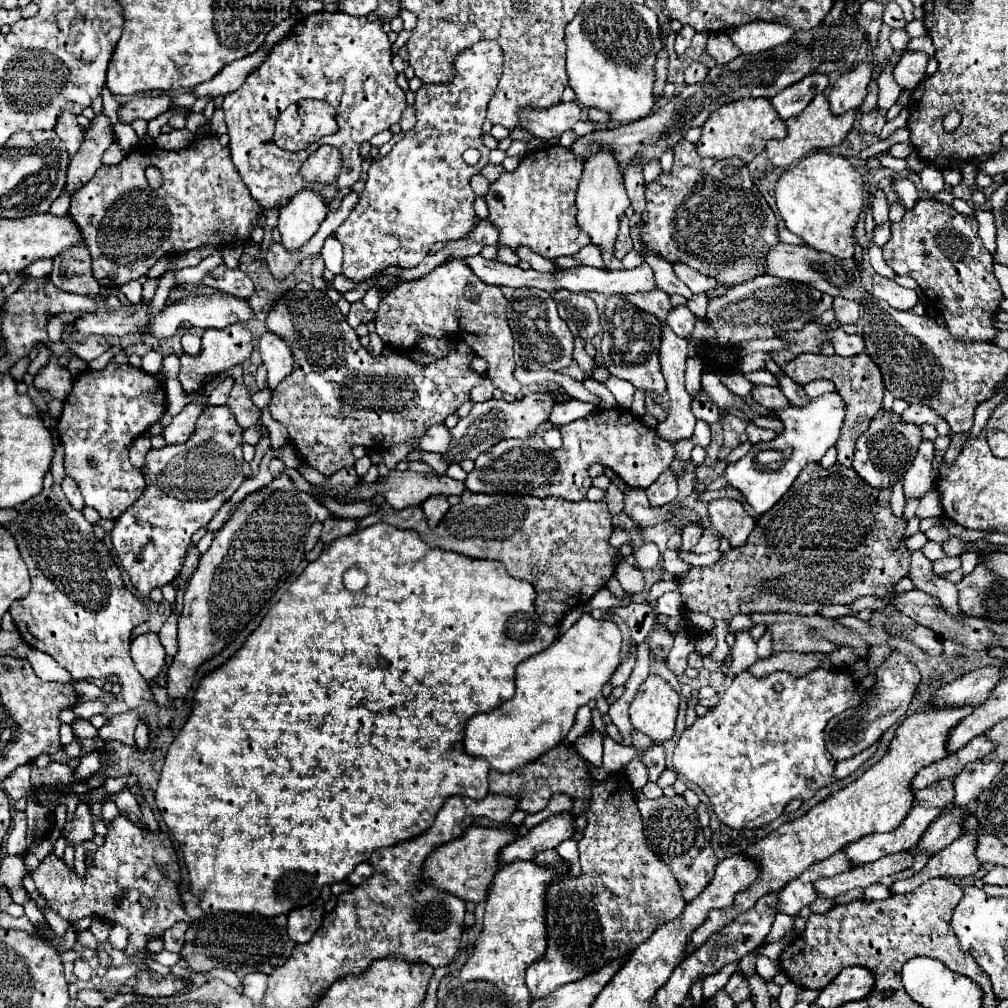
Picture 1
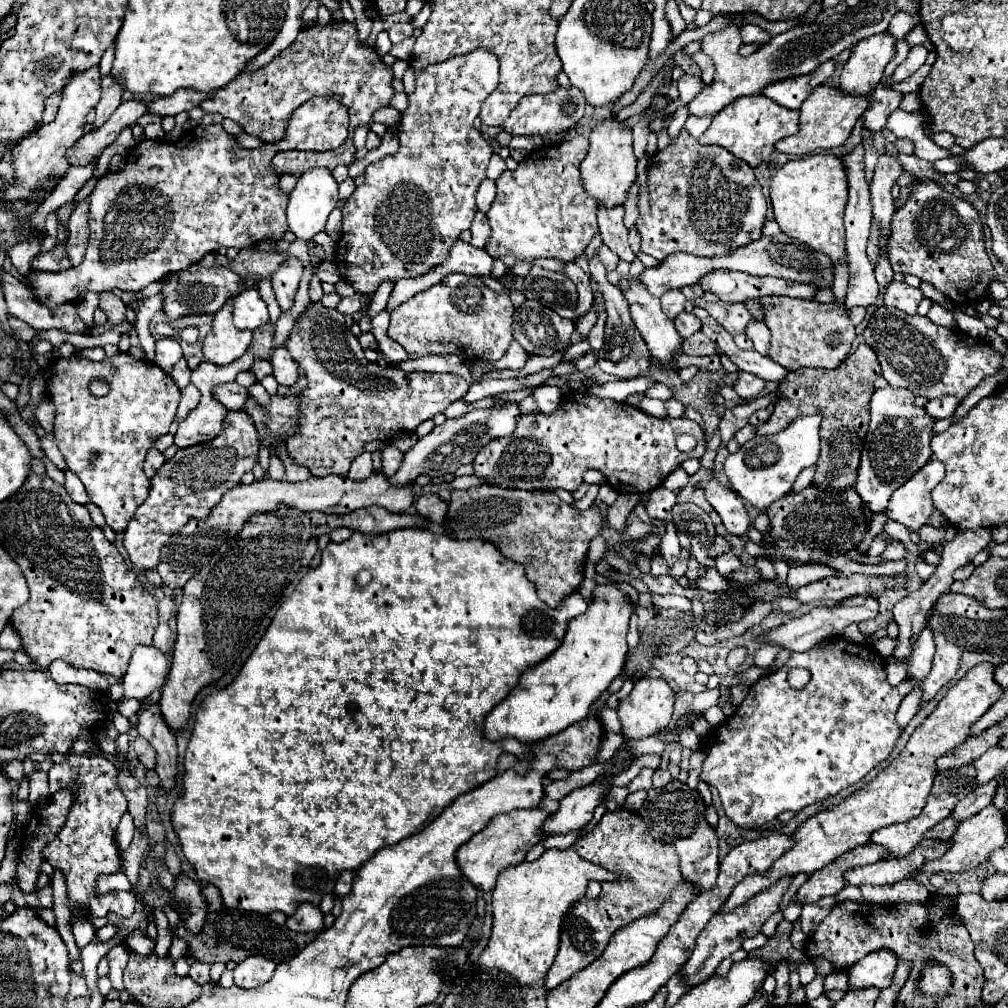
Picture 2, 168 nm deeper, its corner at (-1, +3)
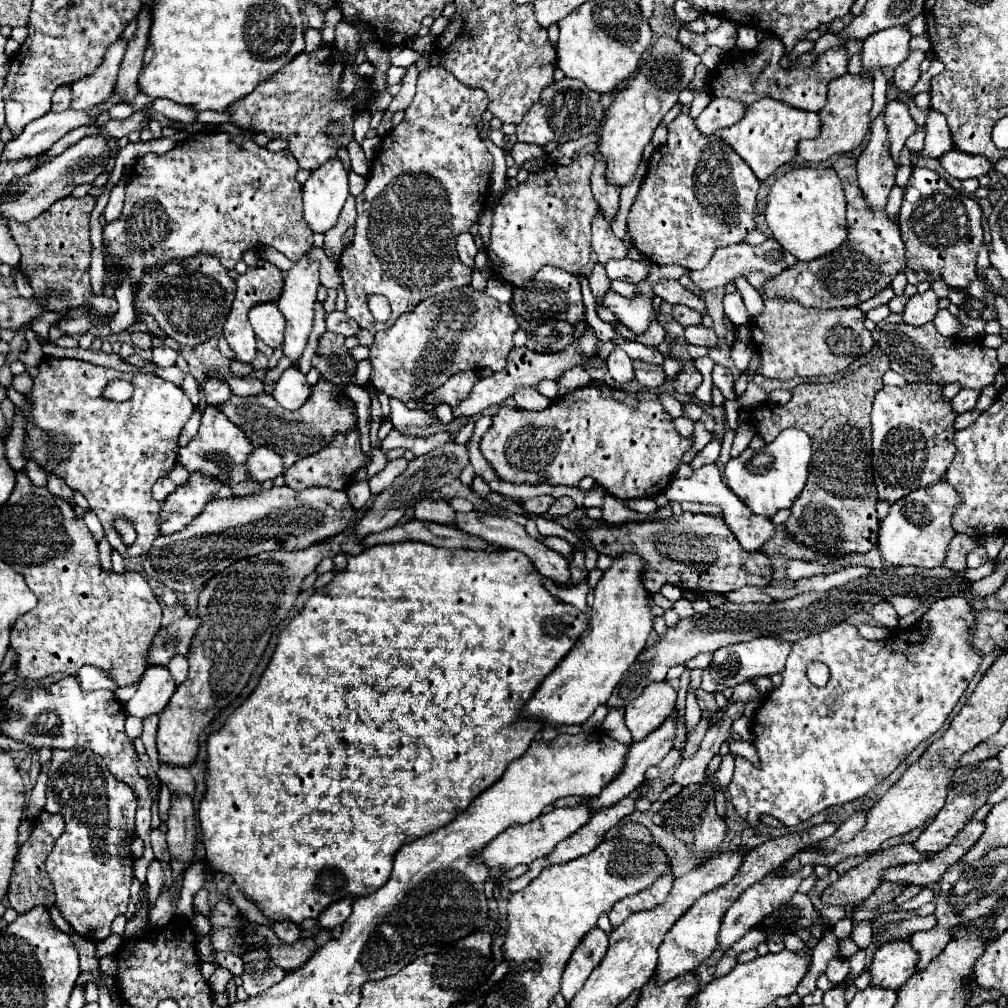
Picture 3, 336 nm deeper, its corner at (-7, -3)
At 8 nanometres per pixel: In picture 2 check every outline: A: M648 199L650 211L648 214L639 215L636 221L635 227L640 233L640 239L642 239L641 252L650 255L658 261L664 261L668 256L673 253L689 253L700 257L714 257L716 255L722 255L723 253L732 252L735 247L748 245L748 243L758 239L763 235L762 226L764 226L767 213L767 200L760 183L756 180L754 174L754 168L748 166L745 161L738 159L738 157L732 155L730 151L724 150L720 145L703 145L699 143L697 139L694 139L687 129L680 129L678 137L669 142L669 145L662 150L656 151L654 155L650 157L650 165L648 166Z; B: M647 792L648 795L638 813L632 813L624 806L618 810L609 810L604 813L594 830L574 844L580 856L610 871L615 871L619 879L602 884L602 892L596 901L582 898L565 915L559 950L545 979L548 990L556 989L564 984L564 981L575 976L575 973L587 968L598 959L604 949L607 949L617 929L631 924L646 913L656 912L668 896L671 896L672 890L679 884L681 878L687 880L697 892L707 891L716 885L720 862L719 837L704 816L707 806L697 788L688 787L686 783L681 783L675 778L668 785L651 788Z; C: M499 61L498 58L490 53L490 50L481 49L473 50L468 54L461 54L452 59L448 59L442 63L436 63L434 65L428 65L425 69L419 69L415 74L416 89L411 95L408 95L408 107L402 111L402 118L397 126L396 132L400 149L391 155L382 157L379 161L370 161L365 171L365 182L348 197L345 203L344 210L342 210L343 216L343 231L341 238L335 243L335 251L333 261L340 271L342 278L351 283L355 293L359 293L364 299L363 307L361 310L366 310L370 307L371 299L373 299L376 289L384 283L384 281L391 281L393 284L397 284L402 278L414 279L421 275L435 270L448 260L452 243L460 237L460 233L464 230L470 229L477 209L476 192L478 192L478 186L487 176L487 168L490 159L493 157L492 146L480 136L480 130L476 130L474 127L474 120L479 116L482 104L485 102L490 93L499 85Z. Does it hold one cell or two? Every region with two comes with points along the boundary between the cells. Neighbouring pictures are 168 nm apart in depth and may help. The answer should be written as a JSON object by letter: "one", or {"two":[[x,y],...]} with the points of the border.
{"A":"one","B":{"two":[[637,813],[652,837],[669,844],[673,848],[678,858],[678,866],[682,877]]},"C":"one"}

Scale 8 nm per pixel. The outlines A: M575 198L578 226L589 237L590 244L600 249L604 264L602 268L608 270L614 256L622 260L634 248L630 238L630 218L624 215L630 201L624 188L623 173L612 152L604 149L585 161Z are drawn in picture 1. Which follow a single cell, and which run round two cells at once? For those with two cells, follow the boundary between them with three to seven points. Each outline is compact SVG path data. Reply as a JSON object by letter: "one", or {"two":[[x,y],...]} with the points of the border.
{"A":{"two":[[623,215],[619,218],[619,229],[613,246],[614,255]]}}

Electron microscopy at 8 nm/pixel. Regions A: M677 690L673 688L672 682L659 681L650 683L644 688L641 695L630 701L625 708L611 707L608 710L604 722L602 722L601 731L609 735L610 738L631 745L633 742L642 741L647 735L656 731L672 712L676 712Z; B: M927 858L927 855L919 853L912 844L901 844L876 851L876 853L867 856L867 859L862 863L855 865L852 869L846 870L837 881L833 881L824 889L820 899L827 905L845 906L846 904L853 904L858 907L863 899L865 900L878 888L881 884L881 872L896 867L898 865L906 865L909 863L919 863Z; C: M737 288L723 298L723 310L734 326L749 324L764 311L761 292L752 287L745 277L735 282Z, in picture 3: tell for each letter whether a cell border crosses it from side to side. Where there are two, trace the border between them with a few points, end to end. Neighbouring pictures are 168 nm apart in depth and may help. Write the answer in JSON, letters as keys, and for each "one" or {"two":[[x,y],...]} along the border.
{"A":{"two":[[625,708],[624,722],[633,741]]},"B":"one","C":{"two":[[736,290],[742,295],[746,315],[750,320]]}}

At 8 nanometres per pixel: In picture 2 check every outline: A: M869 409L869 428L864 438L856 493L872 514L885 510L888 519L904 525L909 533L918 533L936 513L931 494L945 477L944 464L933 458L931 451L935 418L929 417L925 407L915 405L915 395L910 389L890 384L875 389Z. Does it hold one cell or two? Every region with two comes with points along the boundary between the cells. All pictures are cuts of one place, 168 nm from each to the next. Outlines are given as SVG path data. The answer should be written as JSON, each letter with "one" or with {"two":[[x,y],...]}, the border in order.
{"A":{"two":[[932,457],[889,497],[885,510]]}}

